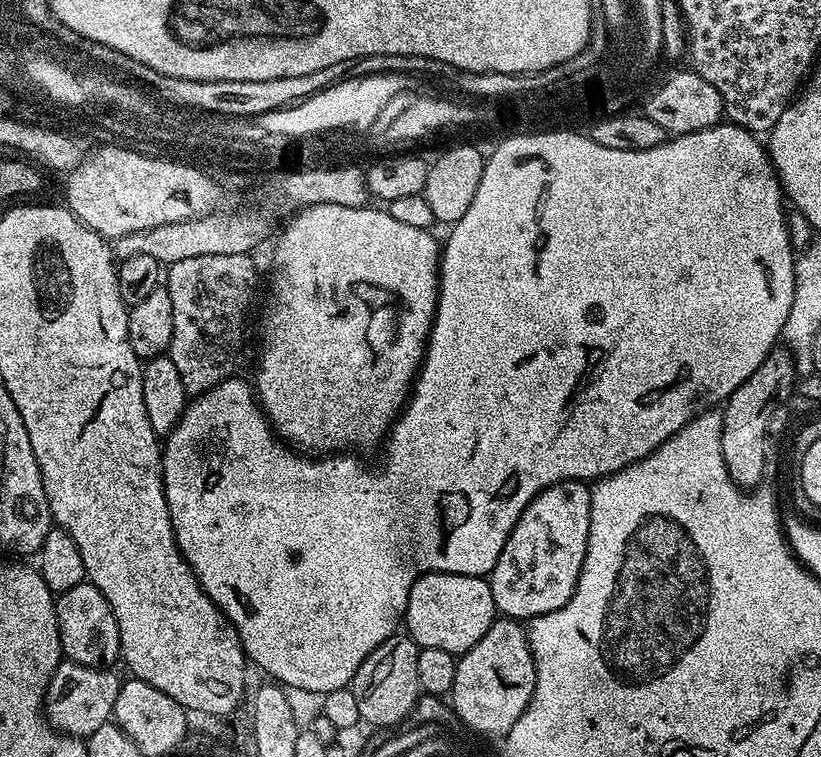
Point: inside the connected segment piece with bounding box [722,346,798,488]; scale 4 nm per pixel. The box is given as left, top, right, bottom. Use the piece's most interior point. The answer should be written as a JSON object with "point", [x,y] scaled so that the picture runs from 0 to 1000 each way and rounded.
{"point":[909,547]}

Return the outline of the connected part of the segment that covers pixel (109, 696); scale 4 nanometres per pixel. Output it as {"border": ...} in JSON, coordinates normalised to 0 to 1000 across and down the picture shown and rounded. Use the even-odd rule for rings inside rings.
{"border":[[[79,871],[66,885],[66,890],[58,902],[58,910],[54,918],[54,950],[79,972],[105,975],[119,964],[119,959],[133,955],[136,951],[139,927],[144,927],[144,911],[146,910],[147,894],[141,894],[132,882],[111,882],[91,877],[88,872]]]}

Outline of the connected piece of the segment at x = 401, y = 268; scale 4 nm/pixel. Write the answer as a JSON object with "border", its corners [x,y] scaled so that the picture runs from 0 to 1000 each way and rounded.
{"border":[[[378,269],[367,273],[362,279],[365,281],[347,299],[346,308],[336,317],[336,408],[331,417],[322,423],[322,461],[317,465],[317,482],[312,486],[309,517],[337,577],[347,587],[375,600],[409,600],[415,594],[432,593],[429,592],[432,587],[438,592],[453,592],[471,577],[474,565],[497,532],[507,494],[516,477],[521,439],[531,417],[537,324],[533,317],[531,322],[525,305],[495,299],[481,288],[475,288],[475,283],[467,273],[453,273],[428,275],[406,269]]]}

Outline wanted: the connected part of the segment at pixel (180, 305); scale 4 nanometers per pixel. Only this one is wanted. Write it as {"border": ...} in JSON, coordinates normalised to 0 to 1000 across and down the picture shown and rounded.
{"border":[[[241,336],[241,341],[225,341],[222,346],[212,346],[202,354],[202,379],[207,388],[207,404],[212,404],[212,441],[207,446],[203,469],[217,483],[217,494],[222,494],[222,510],[230,520],[247,520],[255,518],[263,507],[284,495],[283,480],[287,476],[287,464],[297,449],[297,421],[302,417],[302,406],[312,391],[312,349],[302,336]]]}

